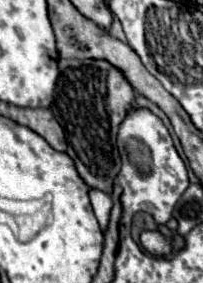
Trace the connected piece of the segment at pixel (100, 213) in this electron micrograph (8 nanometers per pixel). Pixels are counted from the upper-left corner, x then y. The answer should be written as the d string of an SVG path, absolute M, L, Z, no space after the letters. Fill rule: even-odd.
M90 189L90 201L92 201L92 207L94 207L94 213L96 213L96 219L98 219L100 227L106 229L110 207L112 207L110 195L100 191L100 189Z

